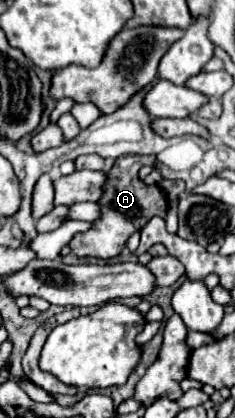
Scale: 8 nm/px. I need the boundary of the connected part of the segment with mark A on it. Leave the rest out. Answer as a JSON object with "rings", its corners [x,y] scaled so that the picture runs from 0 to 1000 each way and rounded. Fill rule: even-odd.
{"rings":[[[528,371],[494,380],[485,400],[451,419],[451,438],[434,443],[434,471],[417,476],[426,519],[391,529],[391,543],[374,553],[323,557],[289,581],[289,591],[323,615],[417,615],[417,620],[494,615],[528,596],[545,567],[570,553],[596,553],[655,514],[706,519],[715,481],[689,452],[672,443],[621,443],[587,423],[587,404],[604,395],[655,390],[655,380],[664,371]]]}

